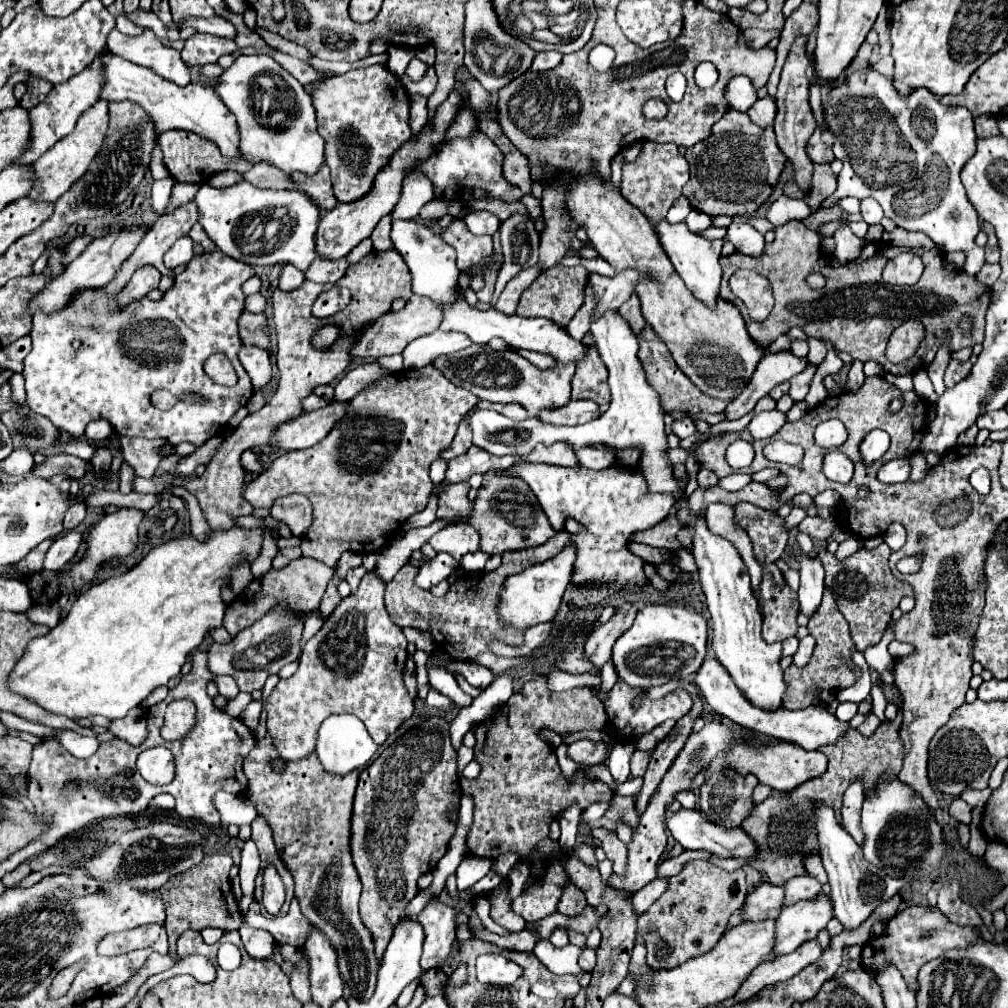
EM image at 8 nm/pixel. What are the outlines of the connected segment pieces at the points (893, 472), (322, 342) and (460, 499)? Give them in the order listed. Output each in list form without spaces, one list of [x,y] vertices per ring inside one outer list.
[[[906,458],[902,460],[890,460],[878,470],[878,480],[884,484],[892,482],[906,482],[910,474],[910,462]]]
[[[326,326],[314,336],[314,346],[330,346],[338,338],[338,328]]]
[[[468,482],[446,486],[438,500],[438,520],[466,522],[474,510],[474,500],[468,498],[468,492],[470,492]]]

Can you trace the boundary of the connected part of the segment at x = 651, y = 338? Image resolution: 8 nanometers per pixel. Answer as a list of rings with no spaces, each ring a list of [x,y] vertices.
[[[646,326],[644,336],[640,340],[640,360],[646,368],[646,378],[650,380],[650,386],[660,394],[662,400],[662,408],[666,412],[686,412],[686,414],[718,414],[726,410],[726,402],[724,400],[710,400],[710,396],[702,396],[702,392],[698,392],[698,388],[694,388],[694,384],[690,384],[690,380],[686,380],[686,376],[682,376],[682,370],[674,364],[670,350],[666,348],[666,344],[662,344],[654,332],[650,332],[650,326]]]

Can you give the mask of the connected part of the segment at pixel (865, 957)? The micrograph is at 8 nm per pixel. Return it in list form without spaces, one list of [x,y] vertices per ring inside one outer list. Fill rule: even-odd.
[[[908,906],[884,926],[884,932],[880,936],[874,936],[864,944],[860,964],[874,976],[878,976],[884,968],[894,966],[900,970],[906,986],[912,992],[918,992],[918,970],[922,968],[922,964],[946,954],[952,948],[968,948],[980,940],[982,932],[978,926],[960,926],[948,920],[948,916],[942,914],[936,906]]]

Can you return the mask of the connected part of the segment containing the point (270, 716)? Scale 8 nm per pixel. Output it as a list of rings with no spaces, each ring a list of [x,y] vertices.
[[[366,574],[360,582],[356,594],[344,598],[340,606],[332,612],[332,616],[324,622],[320,632],[306,642],[300,656],[298,672],[288,678],[280,680],[278,686],[266,700],[266,732],[274,742],[278,754],[288,760],[302,760],[308,758],[316,750],[316,734],[320,724],[332,714],[354,714],[358,716],[372,740],[376,744],[384,744],[384,740],[396,732],[404,718],[410,718],[414,712],[414,702],[408,698],[406,688],[402,684],[404,662],[408,656],[408,642],[402,634],[402,628],[396,626],[386,608],[384,608],[384,582],[378,580],[374,574]]]

